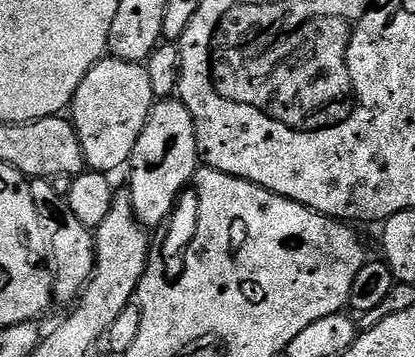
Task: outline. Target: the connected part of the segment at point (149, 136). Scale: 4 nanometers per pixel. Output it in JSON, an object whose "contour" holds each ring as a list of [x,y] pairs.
{"contour":[[[177,97],[155,101],[144,124],[144,132],[140,132],[140,140],[136,140],[136,148],[128,163],[128,193],[139,222],[147,228],[161,227],[173,213],[179,195],[191,185],[194,171],[199,166],[192,112],[188,112],[186,105]]]}

